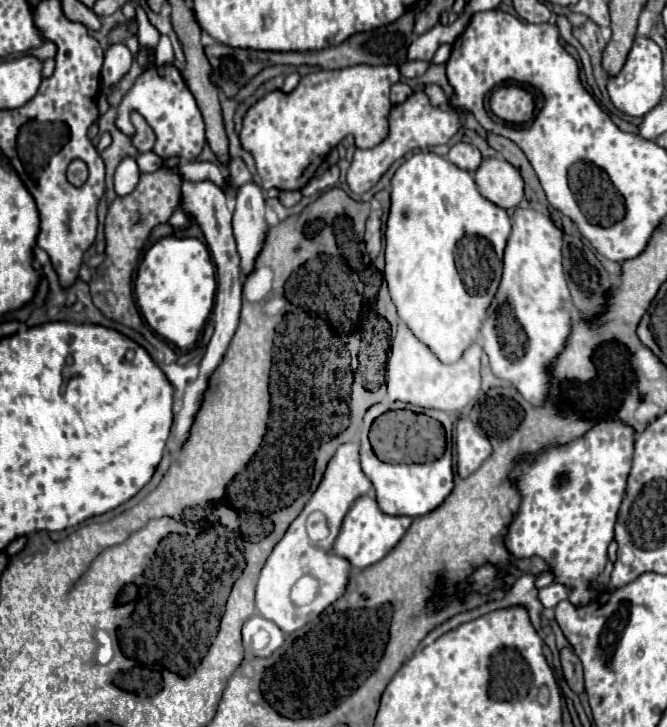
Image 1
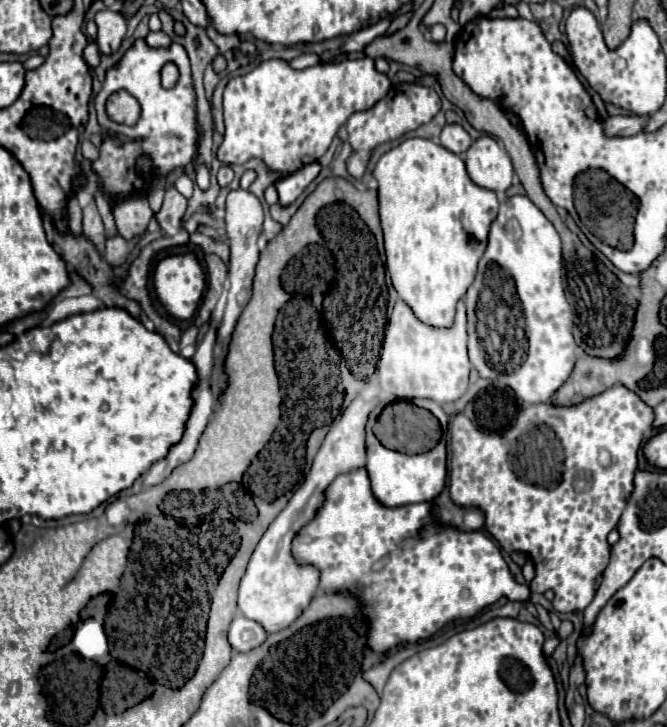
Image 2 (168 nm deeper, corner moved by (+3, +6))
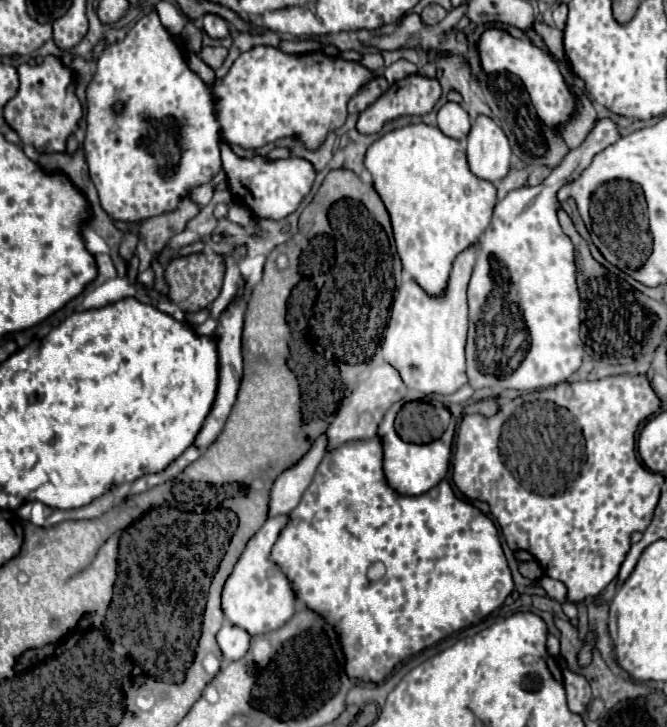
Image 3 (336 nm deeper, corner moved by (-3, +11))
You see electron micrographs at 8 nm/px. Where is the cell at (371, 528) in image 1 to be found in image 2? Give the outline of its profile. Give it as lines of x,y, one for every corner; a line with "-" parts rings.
356,469
350,471
348,475
340,475
328,489
326,489
326,503
324,507
318,511
318,515
314,517
314,521
310,525
306,525
294,539
292,543
292,553
296,559
304,561
304,563
312,563
320,569
320,587
328,593
332,591
340,591
340,589
354,589
360,591
362,597
362,611
370,617
370,647
378,653
390,651
392,647
396,647
398,643
406,643
406,641
418,641
418,639
426,639
434,633
440,632
447,625
458,621
466,620
476,616
480,609
484,609
486,605
492,605
494,601
498,601
498,597
508,597
510,601
530,601
530,587
528,585
520,585
514,581
508,563
504,561
500,549
494,545
494,541
490,541
488,535
484,535
482,531
458,531
454,527
442,527
438,523
432,521
430,517
430,503
418,503
418,505
404,505
404,507
384,507
372,493
370,489
370,481
368,481
368,473
366,469

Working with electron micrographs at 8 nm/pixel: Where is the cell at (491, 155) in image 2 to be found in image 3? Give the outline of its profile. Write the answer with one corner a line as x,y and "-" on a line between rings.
478,116
468,134
468,166
488,182
504,178
510,170
510,142
502,128
488,116

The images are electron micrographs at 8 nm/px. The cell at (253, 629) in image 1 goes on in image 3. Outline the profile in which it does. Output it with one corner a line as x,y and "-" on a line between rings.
224,624
216,634
216,640
218,640
224,662
234,662
248,652
250,636
232,624

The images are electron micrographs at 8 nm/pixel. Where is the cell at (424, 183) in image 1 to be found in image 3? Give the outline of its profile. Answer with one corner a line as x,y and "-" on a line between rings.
424,122
396,128
376,142
372,142
364,156
364,166
372,174
374,190
386,204
392,218
396,250
404,270
430,294
438,296
448,282
454,258
468,246
480,242
482,232
488,228
492,210
496,204
496,188
492,182
474,176
466,162
466,150
462,142
446,136
440,128

